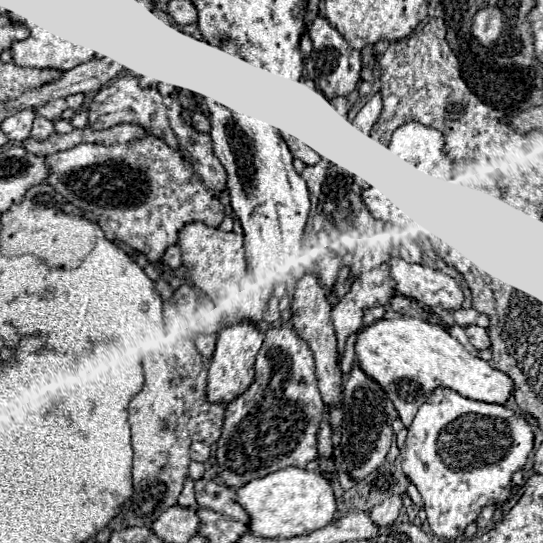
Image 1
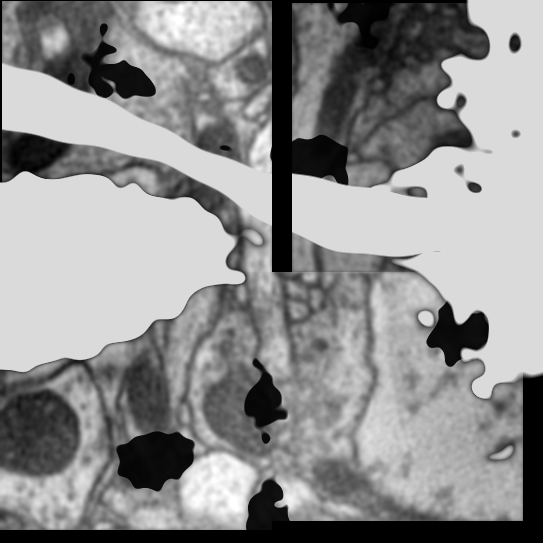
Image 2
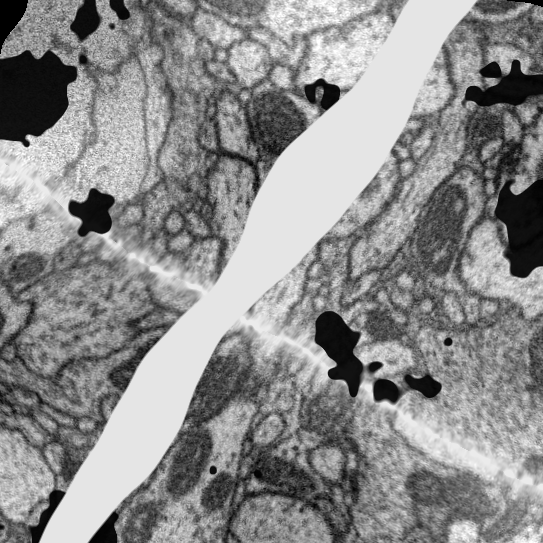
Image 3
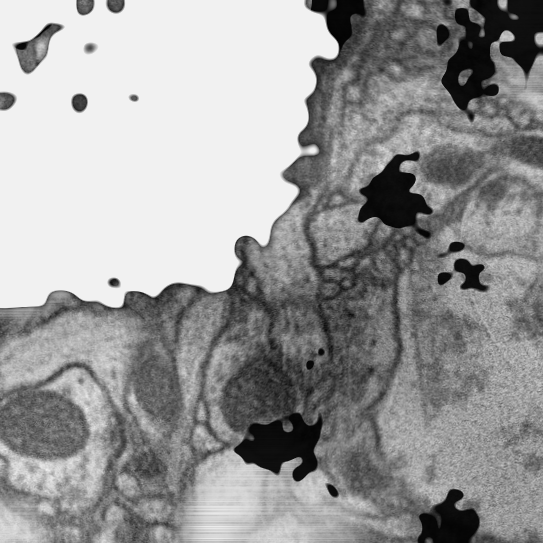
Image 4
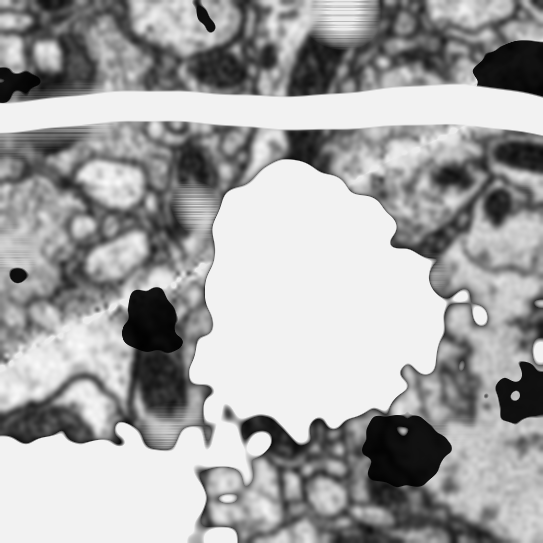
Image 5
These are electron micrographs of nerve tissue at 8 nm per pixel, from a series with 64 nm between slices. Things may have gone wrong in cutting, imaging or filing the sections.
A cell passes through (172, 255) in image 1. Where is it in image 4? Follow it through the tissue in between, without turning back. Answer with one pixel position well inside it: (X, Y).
(383, 234)

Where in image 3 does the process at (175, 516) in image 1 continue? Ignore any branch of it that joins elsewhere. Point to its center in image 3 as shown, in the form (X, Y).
(250, 65)

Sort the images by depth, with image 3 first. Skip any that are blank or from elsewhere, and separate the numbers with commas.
3, 5, 4, 2, 1

